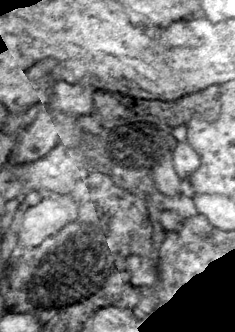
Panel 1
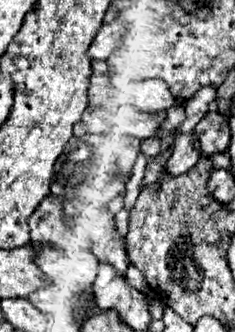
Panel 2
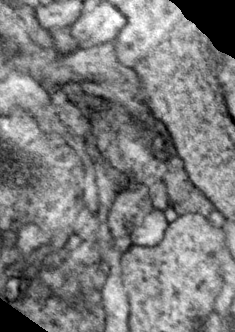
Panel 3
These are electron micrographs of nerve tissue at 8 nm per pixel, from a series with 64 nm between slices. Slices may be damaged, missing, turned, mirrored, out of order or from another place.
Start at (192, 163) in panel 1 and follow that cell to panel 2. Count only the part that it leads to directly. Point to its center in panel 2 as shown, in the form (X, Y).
(152, 96)

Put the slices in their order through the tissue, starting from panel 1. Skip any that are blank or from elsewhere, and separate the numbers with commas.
1, 3, 2

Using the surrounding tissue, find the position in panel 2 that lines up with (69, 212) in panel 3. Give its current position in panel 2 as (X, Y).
(185, 169)

